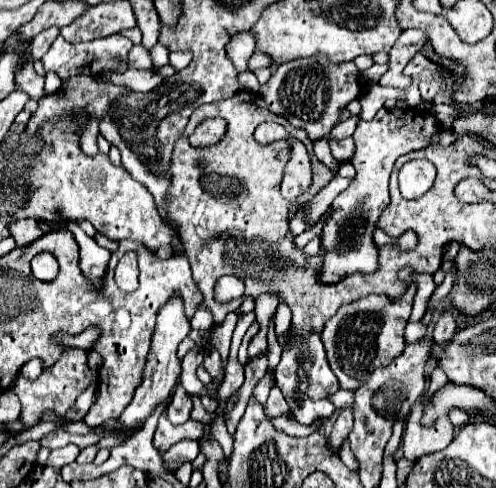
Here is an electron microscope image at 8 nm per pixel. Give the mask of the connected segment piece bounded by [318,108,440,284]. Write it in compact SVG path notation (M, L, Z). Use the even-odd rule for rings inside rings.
M382 108L372 122L364 120L358 122L356 132L352 136L356 142L356 154L352 158L352 164L358 174L352 180L352 184L342 194L338 194L330 204L332 212L320 234L324 250L322 268L318 270L320 282L336 284L356 272L372 274L378 270L378 246L374 244L374 230L378 226L378 218L382 216L384 208L390 204L388 180L394 162L408 152L428 148L432 136L438 130L440 126L434 122L430 110L418 108L408 108L402 116L396 116Z

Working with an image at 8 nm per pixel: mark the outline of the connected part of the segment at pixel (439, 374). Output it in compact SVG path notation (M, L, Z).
M436 370L430 374L430 382L428 382L428 388L424 392L424 400L428 400L436 390L440 390L442 386L446 386L446 378L444 378L444 372L442 370Z

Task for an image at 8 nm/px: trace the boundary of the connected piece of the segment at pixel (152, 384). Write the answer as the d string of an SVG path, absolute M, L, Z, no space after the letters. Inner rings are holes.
M172 298L158 314L158 322L156 322L156 332L152 336L152 350L148 354L148 362L146 362L146 370L144 370L144 380L142 380L142 386L136 390L134 394L134 400L126 406L126 410L122 412L122 416L118 418L118 424L112 428L112 430L102 430L102 428L92 428L88 426L86 422L62 422L62 428L66 428L66 432L70 434L134 434L138 428L144 426L146 418L154 412L154 408L158 404L162 404L168 396L170 396L170 390L172 386L176 384L182 368L180 368L180 360L176 358L176 350L178 350L178 344L190 334L190 322L188 318L184 316L184 308L182 308L182 302L180 298Z

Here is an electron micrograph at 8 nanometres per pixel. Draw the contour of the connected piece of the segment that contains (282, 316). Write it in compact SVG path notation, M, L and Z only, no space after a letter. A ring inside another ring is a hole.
M280 302L278 310L276 310L276 318L274 318L274 322L276 322L276 334L284 334L290 328L290 318L292 318L292 314L290 314L288 304Z

